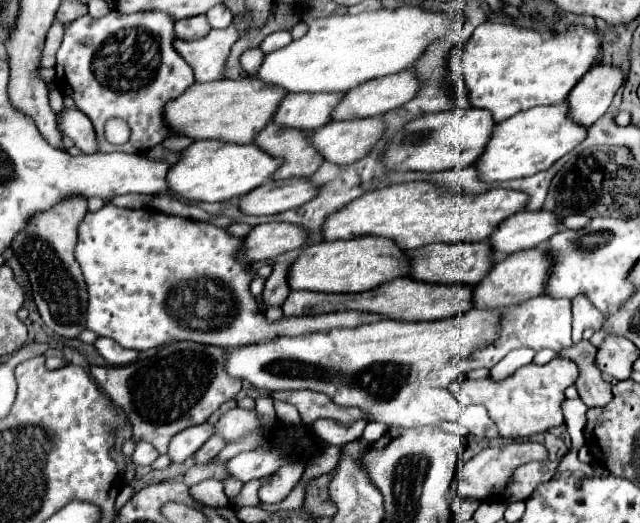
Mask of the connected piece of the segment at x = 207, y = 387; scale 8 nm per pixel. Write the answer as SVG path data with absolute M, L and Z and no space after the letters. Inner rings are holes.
M171 342L165 348L161 348L155 356L149 358L139 358L133 364L127 366L91 366L91 376L97 382L97 386L109 394L113 402L117 402L131 420L131 430L133 430L133 440L127 440L123 444L123 454L131 456L135 450L135 440L145 440L151 442L159 454L167 452L169 440L195 424L207 422L207 418L227 400L235 398L241 390L241 380L229 378L225 374L225 356L223 348L217 346L207 346L207 344L197 344L197 342Z

